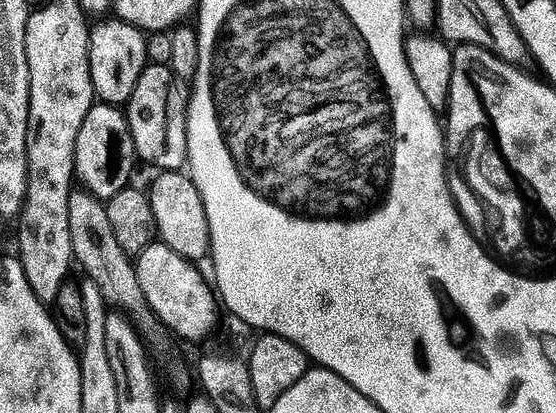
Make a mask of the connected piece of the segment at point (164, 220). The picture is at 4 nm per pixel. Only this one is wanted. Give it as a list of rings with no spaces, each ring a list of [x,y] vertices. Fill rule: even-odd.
[[[185,171],[158,172],[155,177],[154,185],[148,188],[148,195],[155,215],[157,239],[188,261],[205,261],[210,254],[210,228],[206,225],[200,190],[196,190],[194,181]]]

